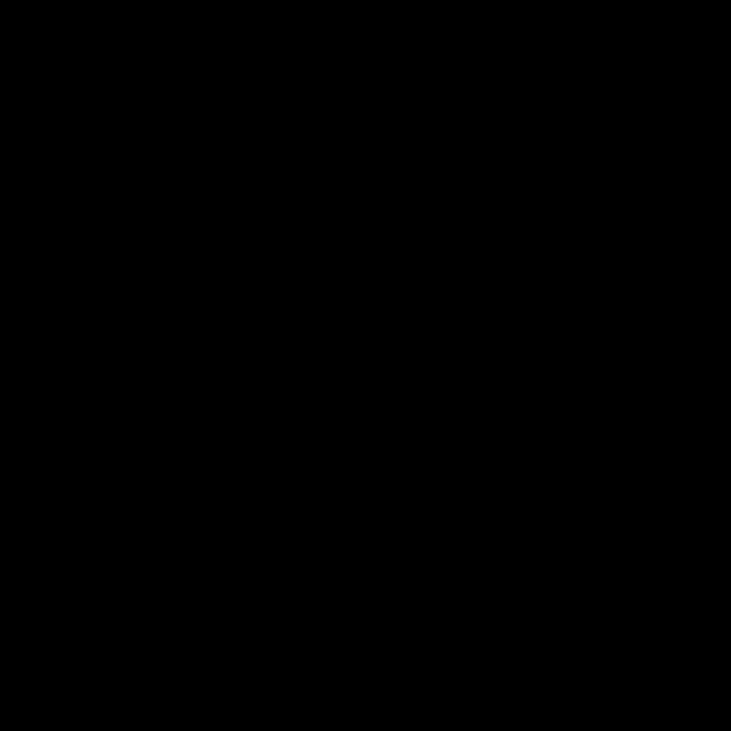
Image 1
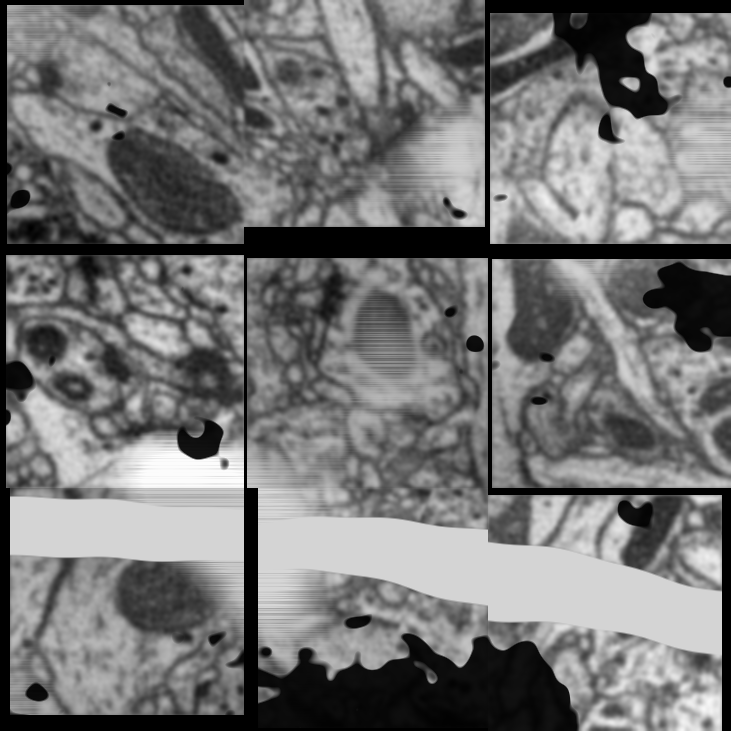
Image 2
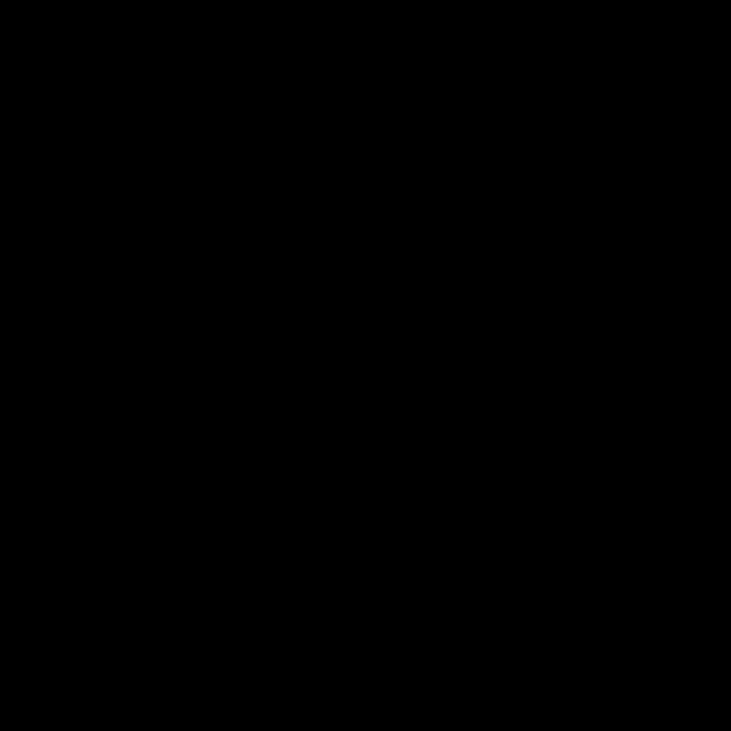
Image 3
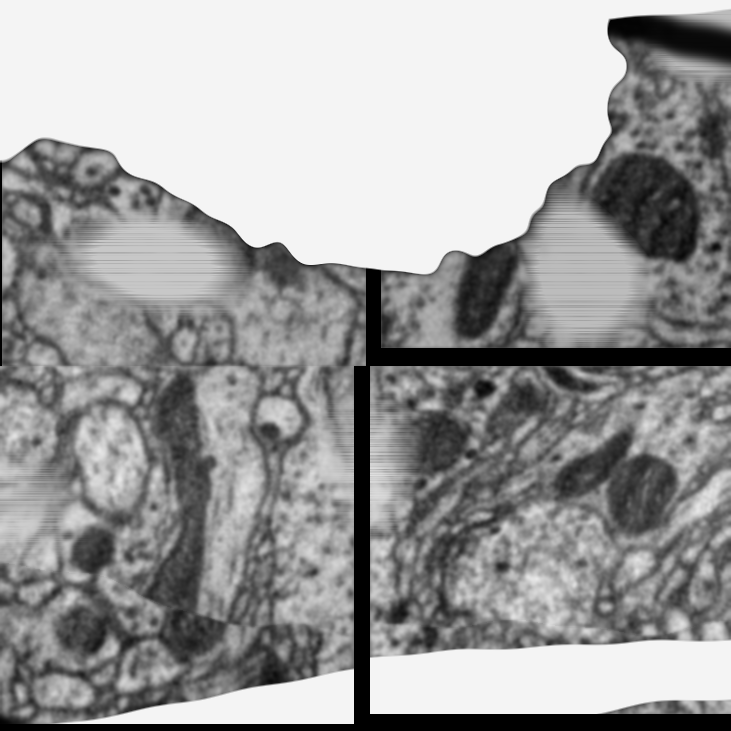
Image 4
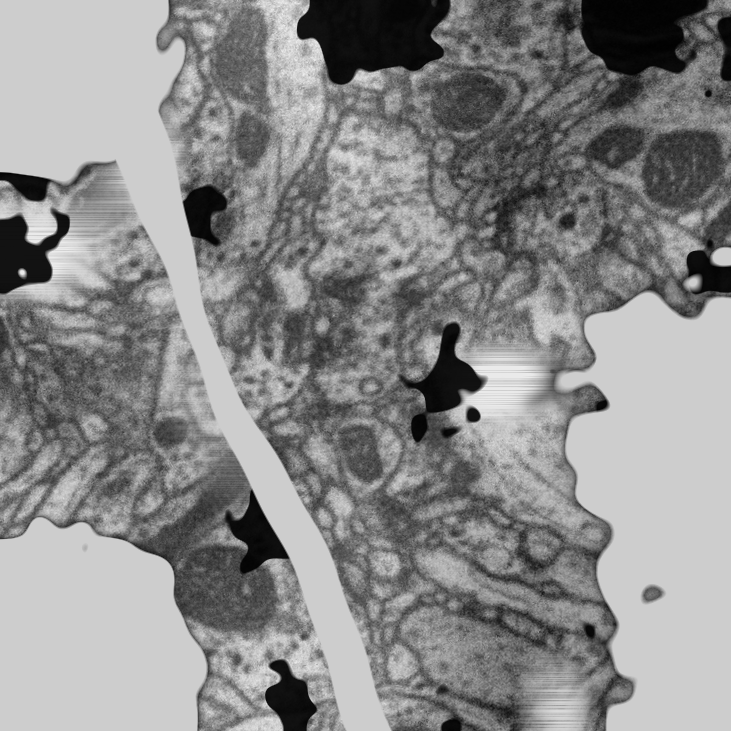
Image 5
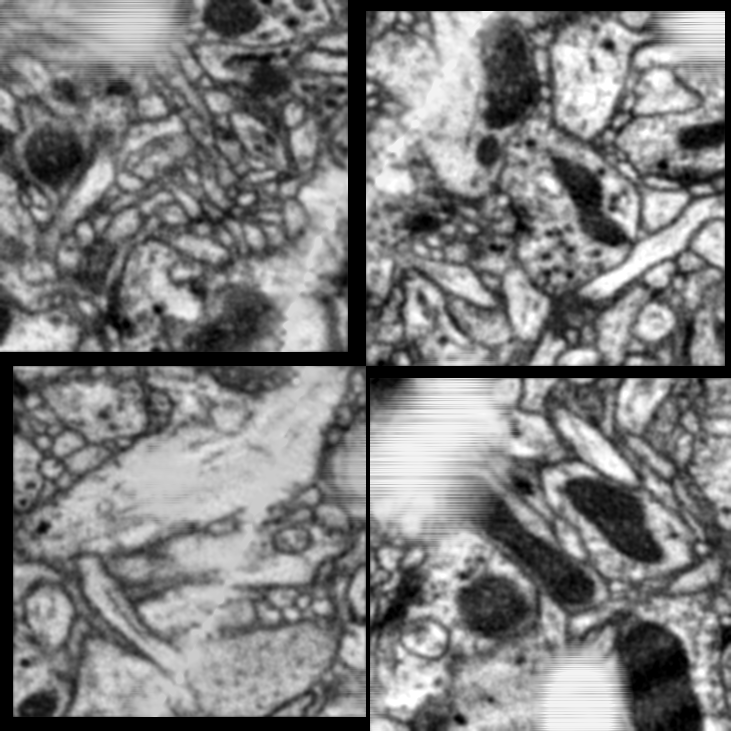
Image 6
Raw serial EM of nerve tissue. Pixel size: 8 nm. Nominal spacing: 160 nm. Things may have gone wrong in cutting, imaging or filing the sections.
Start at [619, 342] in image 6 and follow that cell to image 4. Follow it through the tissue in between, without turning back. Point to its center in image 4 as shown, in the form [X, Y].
[72, 630]

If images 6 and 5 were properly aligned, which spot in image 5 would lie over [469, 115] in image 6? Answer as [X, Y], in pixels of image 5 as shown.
[277, 84]

